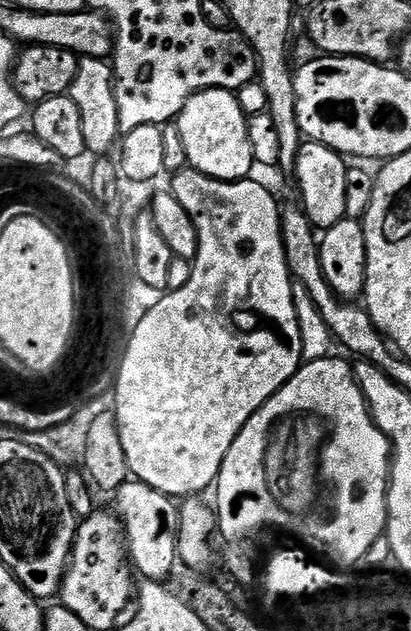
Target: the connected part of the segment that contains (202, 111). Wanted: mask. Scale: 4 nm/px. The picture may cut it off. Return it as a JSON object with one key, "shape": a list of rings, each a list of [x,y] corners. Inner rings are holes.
{"shape":[[[207,89],[196,93],[182,107],[174,124],[186,146],[188,165],[202,175],[219,181],[243,181],[254,169],[248,134],[248,117],[239,105],[237,94],[230,89]]]}

